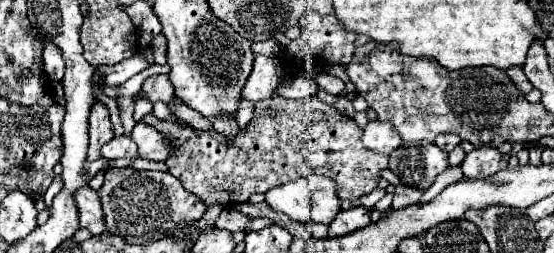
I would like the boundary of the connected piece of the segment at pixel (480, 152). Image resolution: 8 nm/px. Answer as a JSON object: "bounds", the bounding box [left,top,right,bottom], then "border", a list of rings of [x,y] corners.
{"bounds":[460,146,508,178],"border":[[[480,146],[468,152],[460,166],[464,176],[470,176],[470,178],[490,176],[502,168],[508,168],[508,154],[500,154],[498,148]]]}

